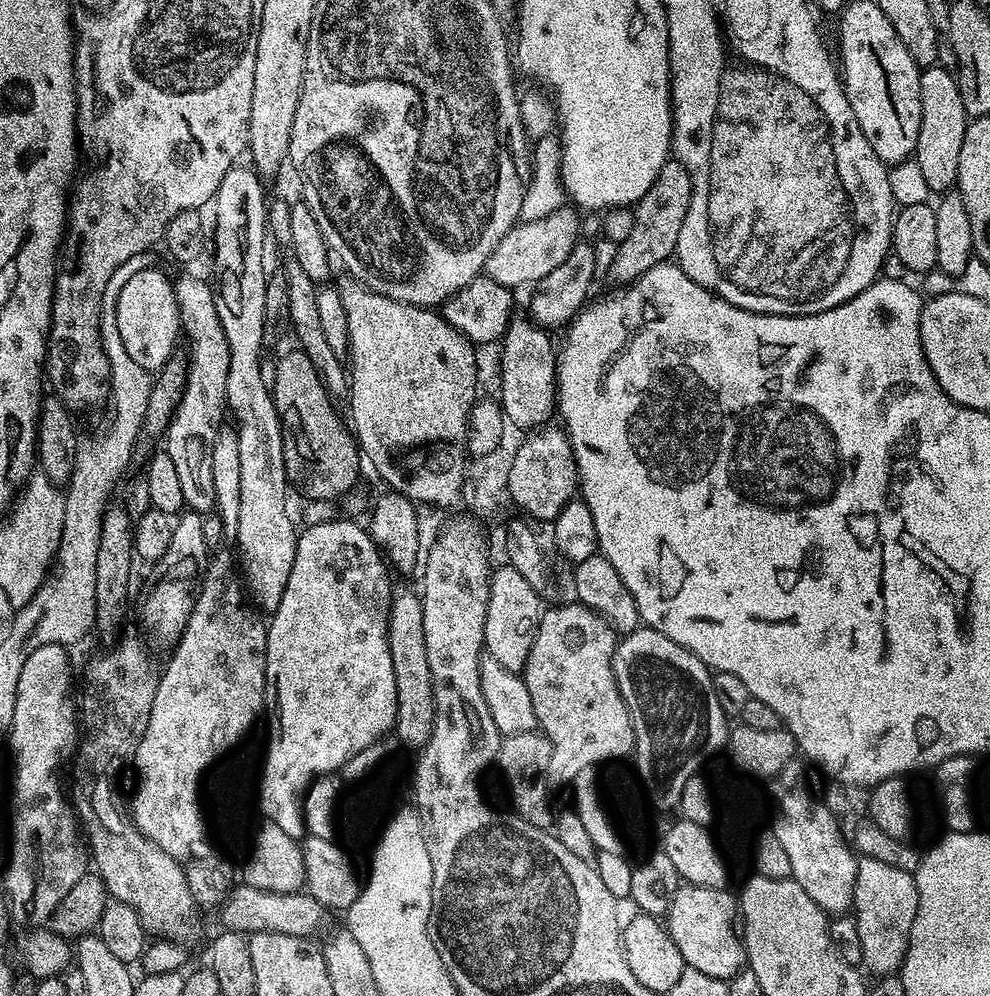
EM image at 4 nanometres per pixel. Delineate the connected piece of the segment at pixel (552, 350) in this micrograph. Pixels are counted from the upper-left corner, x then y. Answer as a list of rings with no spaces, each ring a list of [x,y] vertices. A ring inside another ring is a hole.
[[[528,318],[513,319],[504,331],[500,348],[500,396],[498,403],[503,408],[504,417],[510,418],[515,425],[525,430],[540,430],[549,423],[551,416],[557,411],[556,406],[556,366],[558,363],[557,345],[552,345],[552,340],[543,327]]]

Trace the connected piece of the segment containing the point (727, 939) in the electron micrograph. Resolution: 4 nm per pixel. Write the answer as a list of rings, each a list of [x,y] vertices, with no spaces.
[[[697,884],[681,886],[676,892],[674,902],[666,917],[666,927],[674,938],[674,946],[682,954],[685,965],[694,970],[702,970],[702,974],[710,974],[710,978],[731,980],[745,967],[744,941],[738,931],[738,900],[735,895],[728,893],[727,887],[703,888]]]

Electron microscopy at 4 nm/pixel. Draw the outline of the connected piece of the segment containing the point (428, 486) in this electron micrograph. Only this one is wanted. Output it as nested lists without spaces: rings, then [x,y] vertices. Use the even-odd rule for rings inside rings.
[[[344,278],[338,284],[342,310],[346,310],[346,326],[348,327],[347,359],[350,361],[350,401],[352,400],[352,420],[350,428],[354,439],[362,453],[363,459],[376,467],[376,472],[385,480],[391,491],[398,492],[417,505],[433,504],[436,508],[448,508],[462,495],[464,487],[464,469],[466,465],[466,441],[468,438],[468,419],[473,404],[477,402],[476,395],[476,352],[471,340],[465,338],[454,326],[444,321],[439,311],[430,308],[419,308],[413,304],[403,304],[394,298],[386,298],[364,284],[351,278]]]

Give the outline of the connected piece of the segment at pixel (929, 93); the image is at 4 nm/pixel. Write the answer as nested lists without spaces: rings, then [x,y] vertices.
[[[941,66],[923,69],[920,73],[920,101],[922,122],[918,130],[918,142],[914,159],[922,178],[926,178],[929,193],[943,194],[956,188],[958,178],[958,154],[962,151],[962,138],[968,129],[969,117],[962,106],[962,94],[951,71]]]

